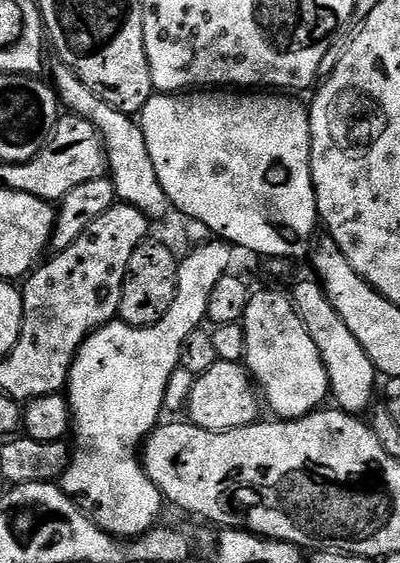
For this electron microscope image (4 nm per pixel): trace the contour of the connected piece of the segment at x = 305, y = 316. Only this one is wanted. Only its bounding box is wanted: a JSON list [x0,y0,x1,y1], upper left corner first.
[290,281,378,415]

